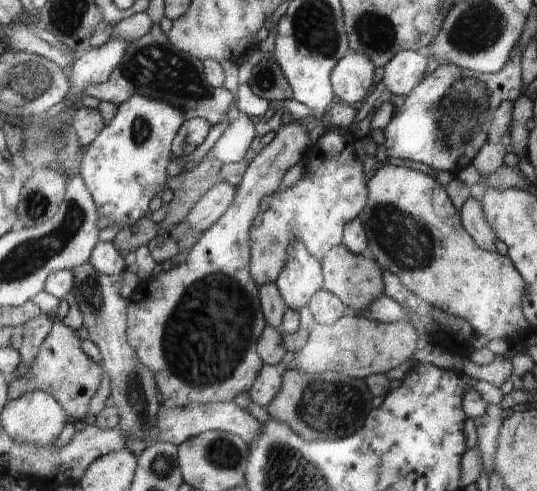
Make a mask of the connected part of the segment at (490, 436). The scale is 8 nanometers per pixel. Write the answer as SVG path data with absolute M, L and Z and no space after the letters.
M488 405L484 415L474 419L478 431L478 446L476 448L480 452L482 465L488 475L490 475L494 467L498 434L504 416L505 412L500 405Z

